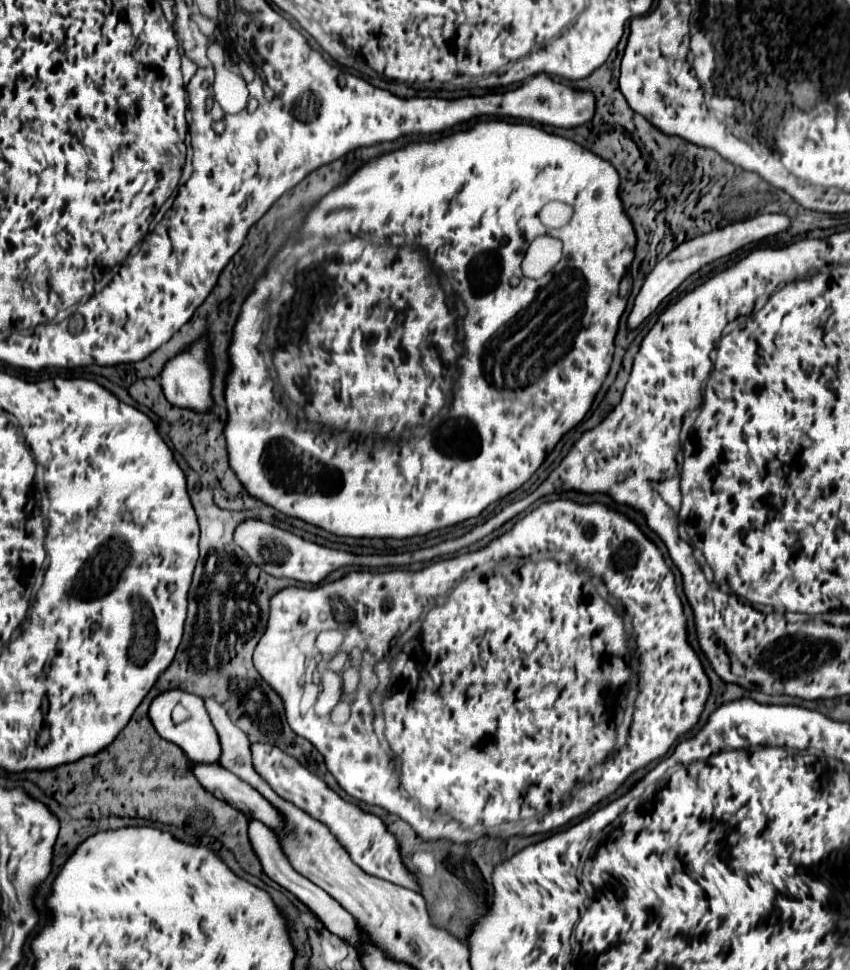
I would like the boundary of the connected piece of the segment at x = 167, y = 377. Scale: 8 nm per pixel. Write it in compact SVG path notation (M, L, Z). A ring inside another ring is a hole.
M202 338L198 342L194 342L186 352L178 354L176 358L172 358L160 376L160 384L164 388L164 394L168 398L168 402L172 402L174 406L180 408L190 408L194 412L208 412L212 406L212 396L210 396L210 388L212 388L212 368L208 364L208 340Z

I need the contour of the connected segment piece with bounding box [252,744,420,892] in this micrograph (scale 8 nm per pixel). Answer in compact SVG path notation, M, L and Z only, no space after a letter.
M252 744L252 760L254 760L256 772L270 784L270 788L278 796L282 796L288 802L292 802L294 806L298 806L300 810L308 812L312 818L326 824L330 828L330 832L340 840L340 844L348 850L350 858L366 874L388 880L388 882L392 882L396 886L420 892L418 876L412 874L402 862L400 844L396 842L396 836L392 832L388 832L386 824L378 816L360 810L352 802L342 800L334 790L330 790L324 784L324 780L320 780L308 768L300 766L300 762L296 762L296 758L288 756L286 752L282 752L274 744Z

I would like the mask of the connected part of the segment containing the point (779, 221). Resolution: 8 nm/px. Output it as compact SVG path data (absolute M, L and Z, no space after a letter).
M762 214L762 218L750 218L750 220L742 220L742 222L736 222L736 224L728 224L724 226L722 230L710 230L708 234L702 234L702 236L696 236L680 246L676 246L666 258L662 258L654 270L646 276L644 280L644 286L640 290L640 294L636 296L636 302L634 302L634 308L632 308L632 314L628 318L628 326L630 328L636 328L638 324L642 324L656 308L658 304L668 296L672 294L690 274L694 274L696 270L700 270L704 264L710 264L738 248L742 248L744 244L750 244L754 240L762 240L770 234L776 234L776 232L782 232L782 230L788 230L790 226L790 220L788 216L784 214Z

